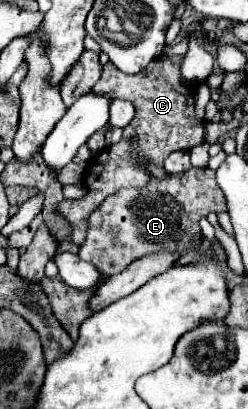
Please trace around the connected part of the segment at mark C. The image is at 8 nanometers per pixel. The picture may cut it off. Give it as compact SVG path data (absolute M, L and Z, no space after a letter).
M181 56L159 58L133 76L121 74L121 70L117 70L111 62L103 66L103 76L95 84L93 92L109 96L111 99L131 100L135 104L135 118L123 130L123 138L117 144L109 146L107 150L101 150L89 162L85 170L85 184L89 188L89 194L81 200L63 200L55 208L55 212L65 216L65 220L71 224L69 240L75 242L77 246L85 242L87 218L101 204L101 200L105 200L119 188L141 188L147 184L149 174L141 168L143 160L153 160L155 164L161 166L171 152L191 150L193 146L205 142L203 120L197 118L193 108L193 88L183 84L179 64Z

